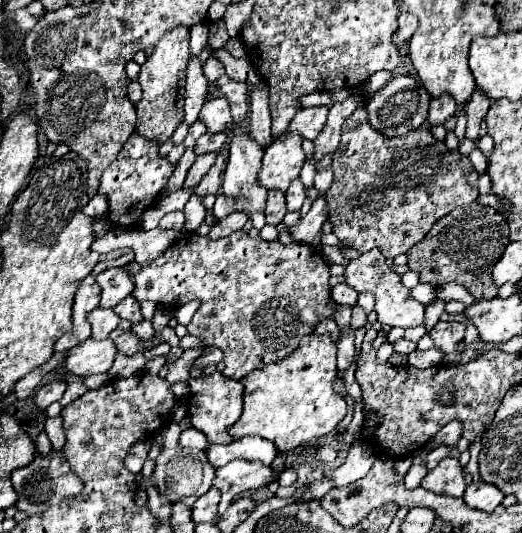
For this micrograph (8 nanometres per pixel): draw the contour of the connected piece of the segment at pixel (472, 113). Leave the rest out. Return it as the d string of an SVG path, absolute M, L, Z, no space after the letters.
M479 88L473 92L471 100L465 106L465 114L467 114L467 132L465 138L469 140L477 140L479 138L479 128L483 118L487 116L487 108L489 108L491 100L485 96L485 92L479 92Z

